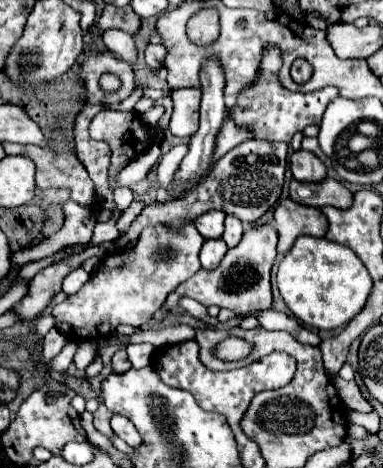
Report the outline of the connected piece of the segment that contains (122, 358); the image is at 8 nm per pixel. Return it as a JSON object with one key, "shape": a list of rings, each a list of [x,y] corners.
{"shape":[[[117,351],[115,355],[113,355],[113,371],[115,373],[125,373],[125,371],[129,371],[131,369],[131,363],[129,363],[129,359],[127,359],[127,353],[125,351]]]}

